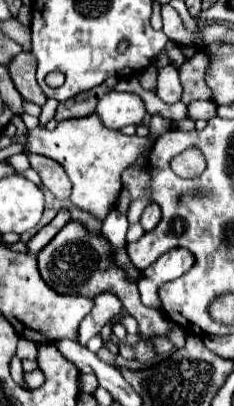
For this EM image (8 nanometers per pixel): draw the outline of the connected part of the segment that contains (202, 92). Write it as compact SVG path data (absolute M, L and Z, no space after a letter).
M198 51L186 60L179 71L183 83L183 103L189 105L193 101L213 101L213 91L205 83L205 71L209 67L209 59L203 51Z

